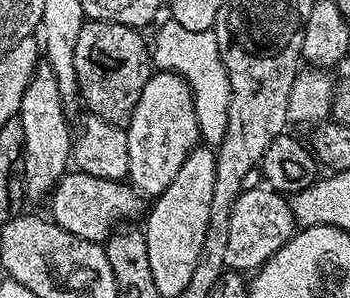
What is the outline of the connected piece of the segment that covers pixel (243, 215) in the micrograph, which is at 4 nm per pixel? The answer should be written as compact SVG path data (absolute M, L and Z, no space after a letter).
M269 186L242 191L236 198L236 206L232 206L232 222L228 225L228 247L224 253L227 269L243 274L253 273L280 246L284 246L294 237L296 225L294 211L290 208L290 200L281 192L274 191Z

